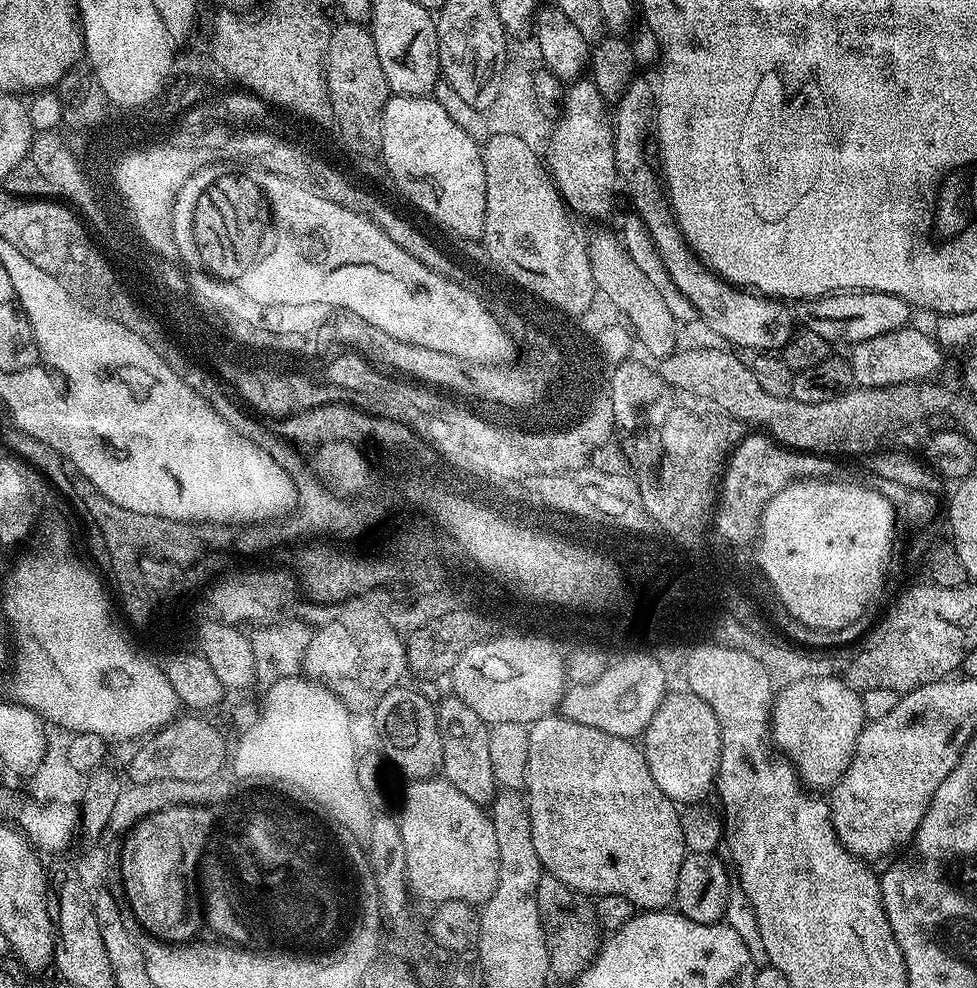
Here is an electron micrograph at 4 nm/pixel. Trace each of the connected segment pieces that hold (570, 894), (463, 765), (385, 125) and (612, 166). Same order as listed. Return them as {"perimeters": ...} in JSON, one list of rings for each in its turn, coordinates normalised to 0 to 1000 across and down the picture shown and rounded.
{"perimeters":[[[[560,885],[554,886],[549,902],[551,925],[557,934],[561,961],[583,966],[583,982],[598,983],[612,968],[616,954],[616,940],[610,931],[610,917],[596,903],[590,903],[579,893]]],[[[460,702],[446,713],[448,739],[452,747],[453,788],[460,789],[481,812],[492,816],[503,815],[510,801],[506,775],[502,771],[502,735],[494,730],[469,703]]],[[[398,96],[391,115],[391,154],[397,174],[404,176],[405,183],[411,187],[412,197],[424,210],[431,211],[440,222],[447,223],[451,232],[462,228],[478,239],[487,239],[491,235],[492,223],[497,222],[497,172],[483,149],[481,136],[477,136],[477,132],[452,111],[445,99],[441,96]]],[[[595,79],[586,82],[579,90],[578,95],[575,99],[572,115],[567,123],[565,143],[563,145],[563,152],[561,152],[557,158],[559,161],[559,169],[565,178],[565,182],[568,184],[569,190],[573,194],[573,198],[577,202],[577,206],[580,207],[582,214],[598,221],[604,221],[606,223],[612,223],[620,220],[626,213],[628,206],[628,196],[631,194],[631,184],[633,188],[633,175],[631,170],[631,158],[629,158],[629,131],[624,118],[624,111],[622,115],[622,103],[619,101],[618,96],[612,91],[612,87],[609,82],[605,79]]]]}

